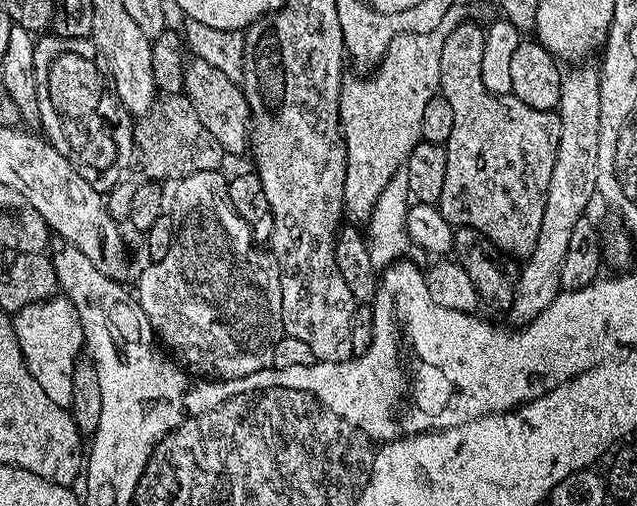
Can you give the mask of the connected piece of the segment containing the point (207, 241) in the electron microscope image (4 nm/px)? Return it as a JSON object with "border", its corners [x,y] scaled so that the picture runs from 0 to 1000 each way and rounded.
{"border":[[[312,338],[309,344],[294,346],[292,352],[276,360],[272,381],[272,415],[268,427],[272,433],[272,486],[268,496],[262,496],[262,504],[256,512],[229,522],[229,532],[215,547],[215,571],[212,569],[212,585],[221,603],[224,623],[231,623],[231,630],[237,638],[245,672],[298,739],[308,741],[311,747],[322,749],[333,741],[341,749],[355,753],[367,753],[372,745],[386,745],[388,741],[400,741],[407,733],[424,727],[429,719],[429,704],[432,702],[432,678],[438,678],[438,670],[447,658],[444,646],[444,630],[441,617],[444,615],[444,591],[441,589],[441,538],[435,526],[435,518],[427,506],[408,500],[397,486],[400,462],[391,451],[375,423],[369,417],[369,409],[363,401],[363,385],[359,383],[359,350],[347,338]]]}

